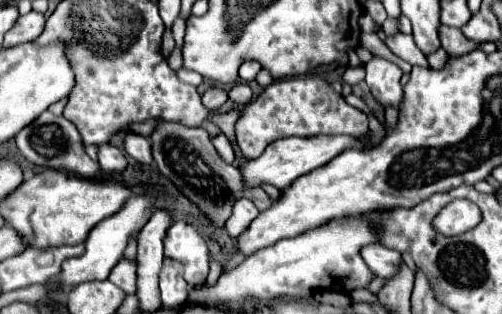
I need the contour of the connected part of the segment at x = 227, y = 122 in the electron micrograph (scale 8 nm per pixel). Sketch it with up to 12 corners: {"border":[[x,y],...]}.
{"border":[[238,109],[212,113],[208,119],[228,137],[239,169],[247,162],[234,135]]}

